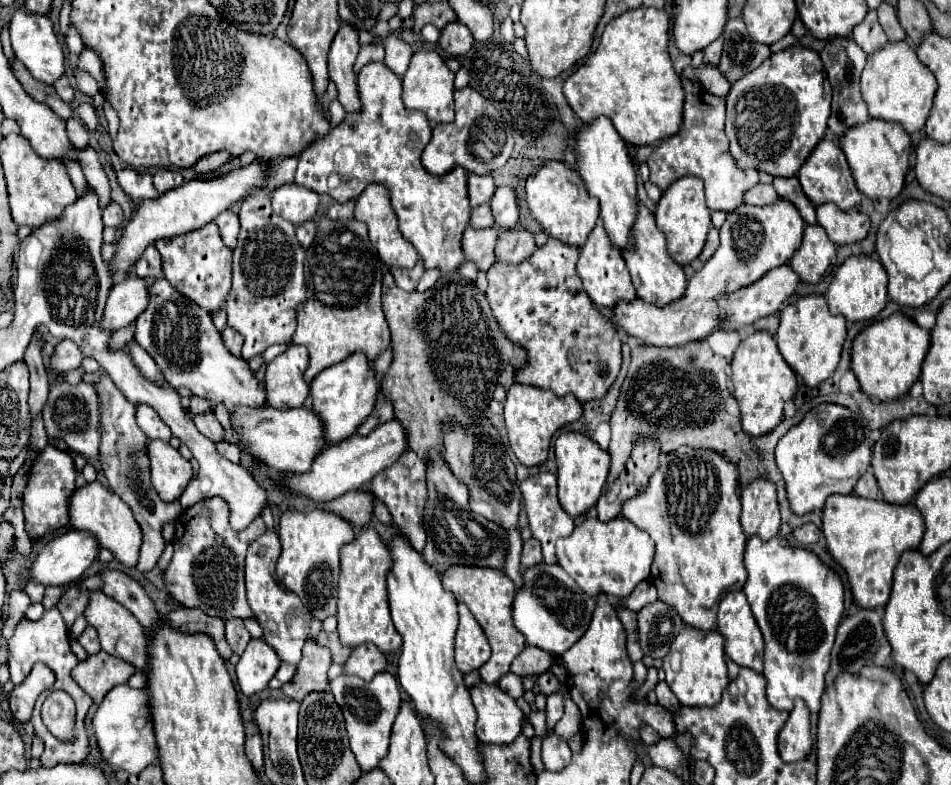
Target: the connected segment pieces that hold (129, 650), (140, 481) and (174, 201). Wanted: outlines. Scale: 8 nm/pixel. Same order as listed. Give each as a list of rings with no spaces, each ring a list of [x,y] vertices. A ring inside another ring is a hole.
[[[92,590],[84,616],[88,620],[88,626],[96,628],[104,652],[124,658],[126,662],[134,664],[138,670],[146,670],[146,632],[140,626],[140,622],[122,604],[118,604],[114,598],[106,596],[100,590]]]
[[[102,374],[102,380],[96,384],[98,396],[100,396],[100,412],[102,412],[102,426],[104,426],[104,434],[102,434],[102,470],[108,478],[108,484],[112,488],[114,494],[118,494],[134,512],[136,522],[142,528],[142,548],[140,548],[140,560],[138,560],[138,570],[140,572],[148,572],[156,566],[162,548],[164,548],[164,540],[162,540],[162,524],[176,520],[176,516],[182,512],[178,502],[164,502],[154,488],[150,486],[150,478],[148,478],[148,458],[146,458],[146,442],[148,438],[144,436],[144,432],[136,426],[134,422],[134,404],[130,404],[124,394],[112,384],[112,380]]]
[[[256,158],[248,166],[240,166],[230,170],[228,174],[222,174],[218,178],[202,180],[194,178],[184,182],[178,188],[172,188],[170,192],[160,194],[156,200],[142,200],[134,206],[132,218],[126,222],[126,226],[120,230],[118,240],[114,242],[114,256],[108,262],[110,268],[110,278],[112,280],[122,280],[134,270],[134,264],[142,258],[148,246],[156,244],[158,240],[164,238],[176,238],[184,236],[186,232],[194,232],[206,224],[210,224],[220,212],[230,210],[236,202],[240,202],[248,192],[256,188],[264,188],[268,178],[272,174],[272,164],[266,158]]]

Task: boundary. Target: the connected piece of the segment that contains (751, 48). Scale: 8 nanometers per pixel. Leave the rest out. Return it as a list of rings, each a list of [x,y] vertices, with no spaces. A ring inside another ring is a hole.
[[[734,18],[726,22],[724,28],[724,52],[720,58],[720,72],[730,80],[736,82],[746,72],[760,66],[770,56],[766,44],[758,44],[746,32],[742,18]]]

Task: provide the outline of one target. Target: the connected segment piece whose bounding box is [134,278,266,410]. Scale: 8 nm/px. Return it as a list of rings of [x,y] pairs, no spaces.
[[[158,278],[150,286],[148,298],[148,308],[134,322],[134,340],[156,360],[156,364],[166,376],[166,382],[172,388],[184,386],[192,390],[192,394],[206,398],[214,404],[224,402],[228,410],[236,406],[258,408],[266,402],[264,386],[258,384],[244,358],[232,356],[224,348],[222,336],[216,332],[208,312],[184,298],[164,278]]]

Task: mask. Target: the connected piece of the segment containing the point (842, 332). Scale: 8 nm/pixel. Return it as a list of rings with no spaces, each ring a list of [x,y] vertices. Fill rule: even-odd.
[[[820,294],[802,296],[782,310],[780,328],[776,332],[776,344],[784,360],[804,380],[806,386],[818,386],[836,370],[844,340],[846,340],[846,318],[832,316],[826,298]]]

